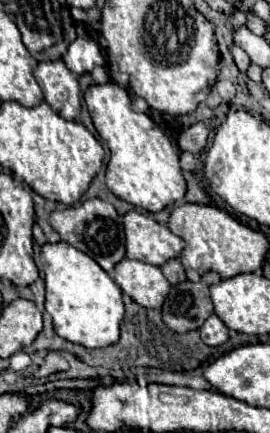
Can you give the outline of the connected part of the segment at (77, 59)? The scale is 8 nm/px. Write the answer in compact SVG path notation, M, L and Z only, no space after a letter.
M76 37L76 41L70 43L70 47L62 59L64 59L66 67L76 75L90 73L94 67L104 65L104 57L100 53L98 43L92 39L86 39L86 37Z

